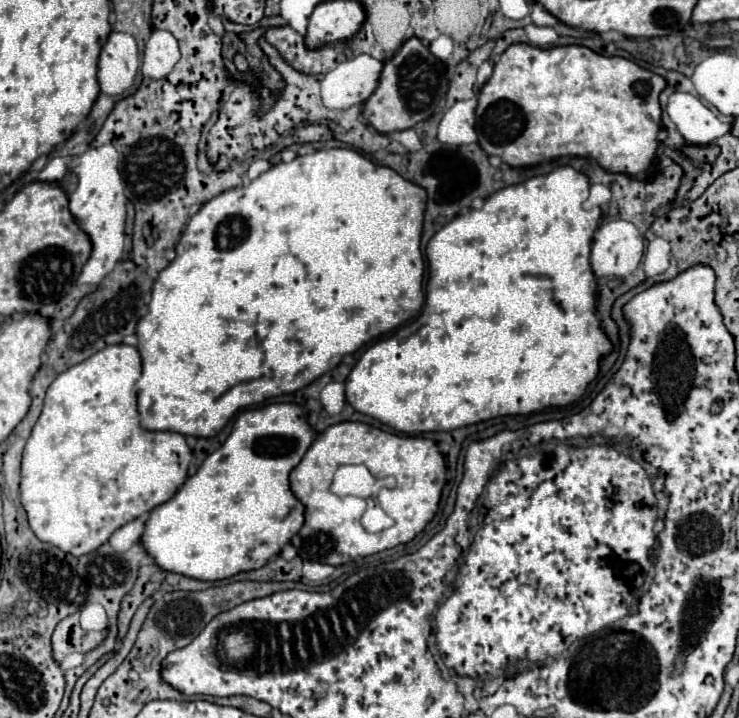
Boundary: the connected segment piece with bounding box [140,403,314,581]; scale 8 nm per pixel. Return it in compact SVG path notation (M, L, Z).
M272 403L260 409L246 409L238 415L230 437L220 449L204 459L196 475L188 477L180 491L166 503L158 505L140 537L146 553L164 571L176 571L200 581L228 579L240 571L260 569L266 561L280 553L282 543L290 541L298 529L276 529L276 521L284 521L298 499L292 495L288 485L290 471L300 463L308 447L312 445L314 431L306 421L304 409L294 403Z

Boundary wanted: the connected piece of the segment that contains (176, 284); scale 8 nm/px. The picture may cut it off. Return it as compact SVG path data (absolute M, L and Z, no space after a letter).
M320 149L310 155L300 155L290 163L272 165L250 185L224 191L204 203L202 209L188 221L176 245L174 261L160 271L152 287L148 313L136 327L138 353L142 357L142 377L136 383L140 425L146 431L174 431L180 435L214 437L240 409L258 405L278 395L294 393L310 385L314 379L332 371L344 355L358 351L362 345L380 335L394 333L407 321L414 319L424 303L424 261L420 253L424 209L426 191L422 187L406 181L394 169L374 165L354 149Z

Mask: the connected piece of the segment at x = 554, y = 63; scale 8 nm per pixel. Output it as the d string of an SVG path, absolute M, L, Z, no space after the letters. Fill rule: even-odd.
M516 43L502 53L496 63L496 73L492 73L490 81L482 87L482 95L478 95L478 143L488 155L500 157L510 167L534 165L564 155L586 155L596 159L608 173L624 173L636 181L652 181L654 173L650 169L656 161L662 117L658 95L664 87L664 77L624 57L604 57L582 45L542 49Z

